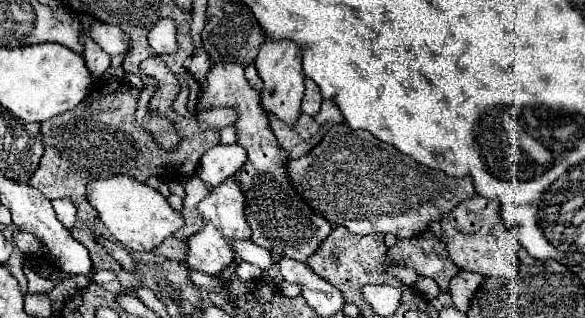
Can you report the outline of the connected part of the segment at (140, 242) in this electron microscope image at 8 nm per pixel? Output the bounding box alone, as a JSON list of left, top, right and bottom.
[86,175,184,252]

